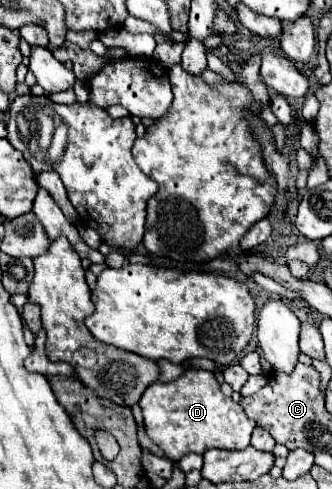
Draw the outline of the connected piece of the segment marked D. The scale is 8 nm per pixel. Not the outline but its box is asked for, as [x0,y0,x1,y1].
[140,368,256,462]

